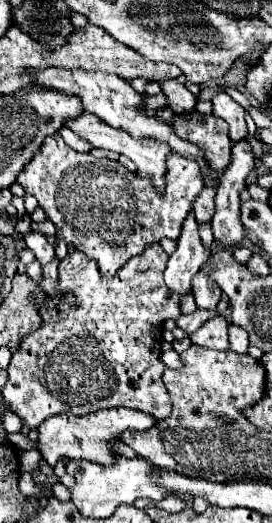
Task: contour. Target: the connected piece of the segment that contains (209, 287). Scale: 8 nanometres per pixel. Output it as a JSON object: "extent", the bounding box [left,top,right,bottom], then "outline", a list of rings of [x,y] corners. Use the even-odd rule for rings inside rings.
{"extent":[193,270,223,310],"outline":[[[199,270],[193,276],[193,298],[197,308],[215,310],[217,302],[221,300],[221,292],[223,290],[219,288],[219,284],[205,270]]]}

